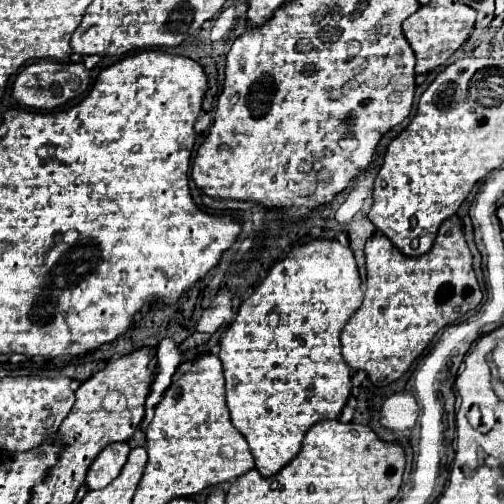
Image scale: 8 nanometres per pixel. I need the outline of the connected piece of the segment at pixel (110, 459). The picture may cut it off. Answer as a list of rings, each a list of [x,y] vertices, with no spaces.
[[[112,443],[106,449],[102,449],[88,469],[86,475],[88,489],[104,489],[110,481],[114,481],[114,477],[118,477],[118,473],[122,471],[128,453],[130,453],[128,443]]]

